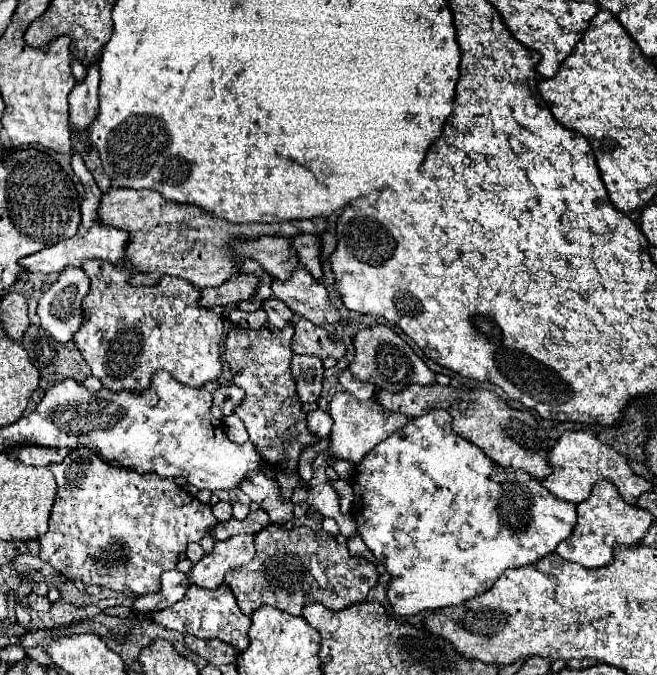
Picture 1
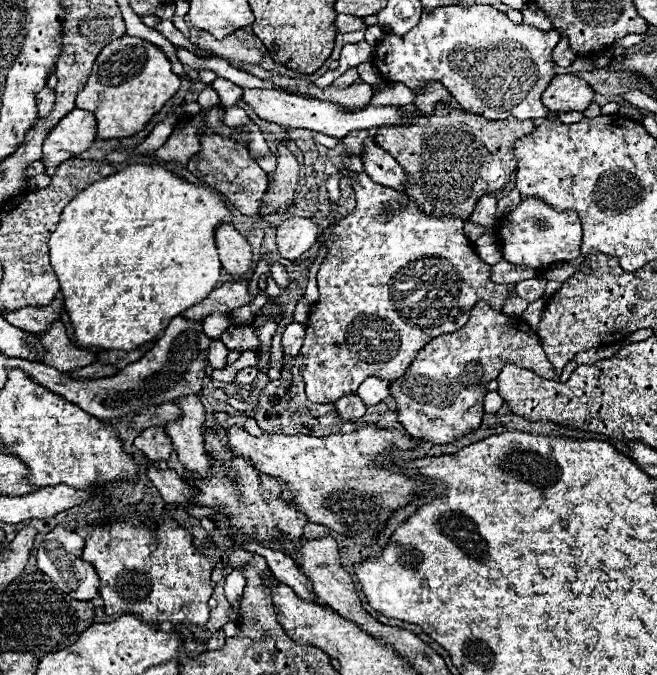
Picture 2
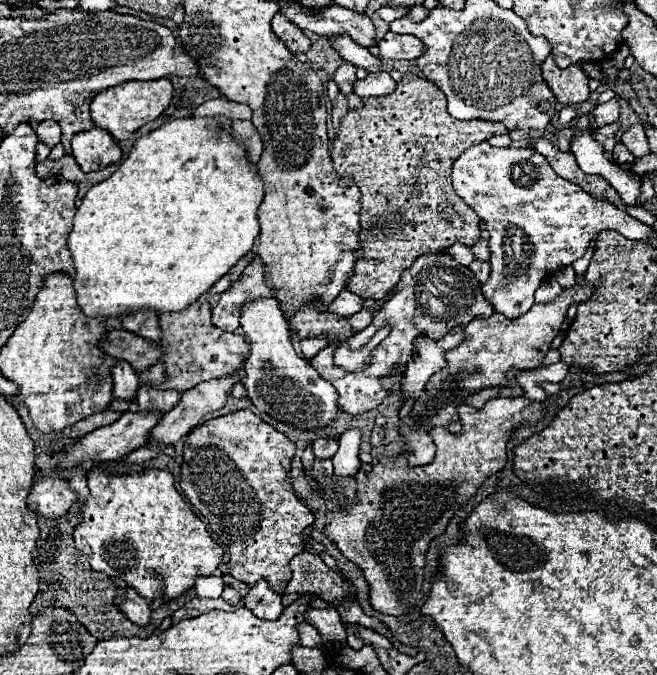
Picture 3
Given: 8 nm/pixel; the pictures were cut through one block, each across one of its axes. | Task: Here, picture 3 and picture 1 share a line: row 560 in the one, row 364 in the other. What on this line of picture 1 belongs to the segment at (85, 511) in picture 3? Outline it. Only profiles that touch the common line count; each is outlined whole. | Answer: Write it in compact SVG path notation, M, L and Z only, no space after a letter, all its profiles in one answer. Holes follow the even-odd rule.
M86 260L82 268L90 276L92 286L90 294L84 298L86 322L74 336L74 342L90 364L92 376L96 376L104 388L138 388L138 392L142 392L150 386L150 378L156 370L168 370L176 380L194 388L200 388L220 376L222 364L218 348L222 340L222 318L208 308L198 306L200 290L196 286L176 276L164 276L156 286L132 286L128 282L130 270L126 266L102 260Z

